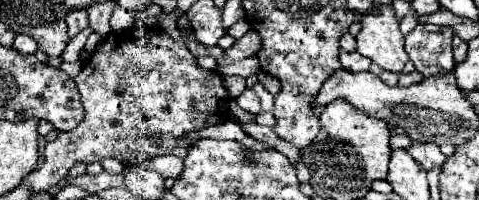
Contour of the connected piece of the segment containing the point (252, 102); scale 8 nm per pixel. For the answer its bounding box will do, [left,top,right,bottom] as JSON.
[238,89,262,113]

